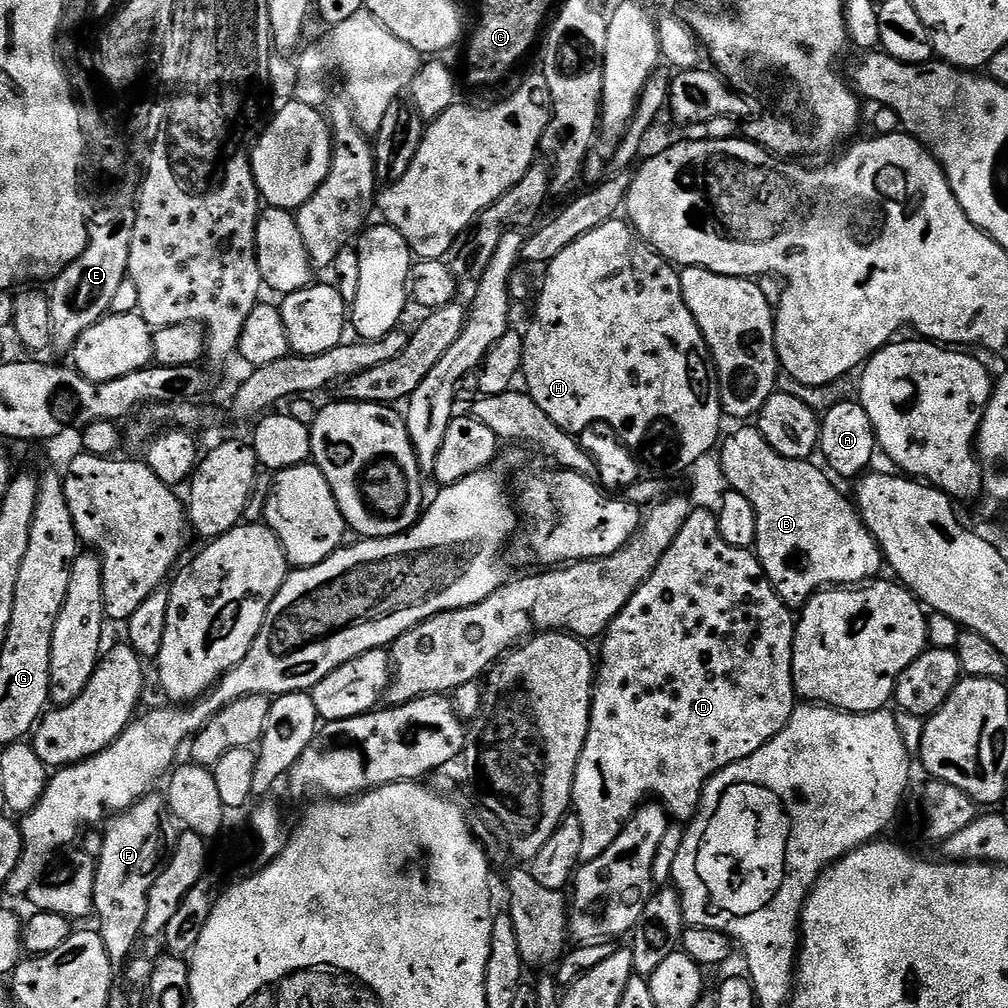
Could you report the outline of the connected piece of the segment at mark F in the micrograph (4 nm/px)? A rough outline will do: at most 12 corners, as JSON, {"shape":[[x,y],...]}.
{"shape":[[163,795],[102,828],[93,913],[113,969],[178,843]]}

